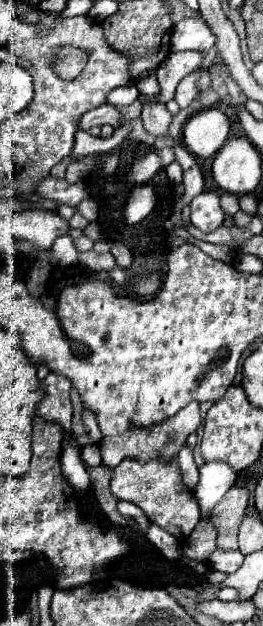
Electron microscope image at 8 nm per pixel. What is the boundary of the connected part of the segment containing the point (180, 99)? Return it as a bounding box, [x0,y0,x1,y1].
[174,75,198,109]

